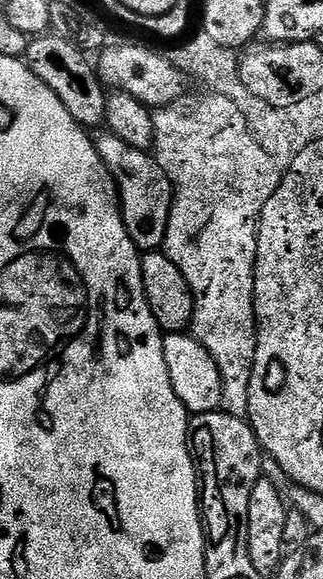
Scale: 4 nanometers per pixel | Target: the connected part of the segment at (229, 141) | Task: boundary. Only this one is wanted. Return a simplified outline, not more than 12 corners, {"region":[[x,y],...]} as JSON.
{"region":[[232,96],[153,114],[163,251],[248,418],[257,228],[283,169]]}

